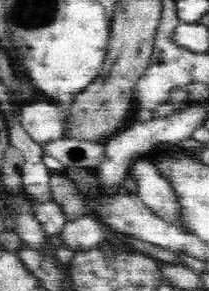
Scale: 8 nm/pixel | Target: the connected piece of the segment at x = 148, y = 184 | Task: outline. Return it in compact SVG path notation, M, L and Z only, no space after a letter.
M144 155L135 160L128 170L128 176L135 179L136 193L145 205L165 222L182 225L179 197L175 195L169 179L157 171L157 165L150 157Z

